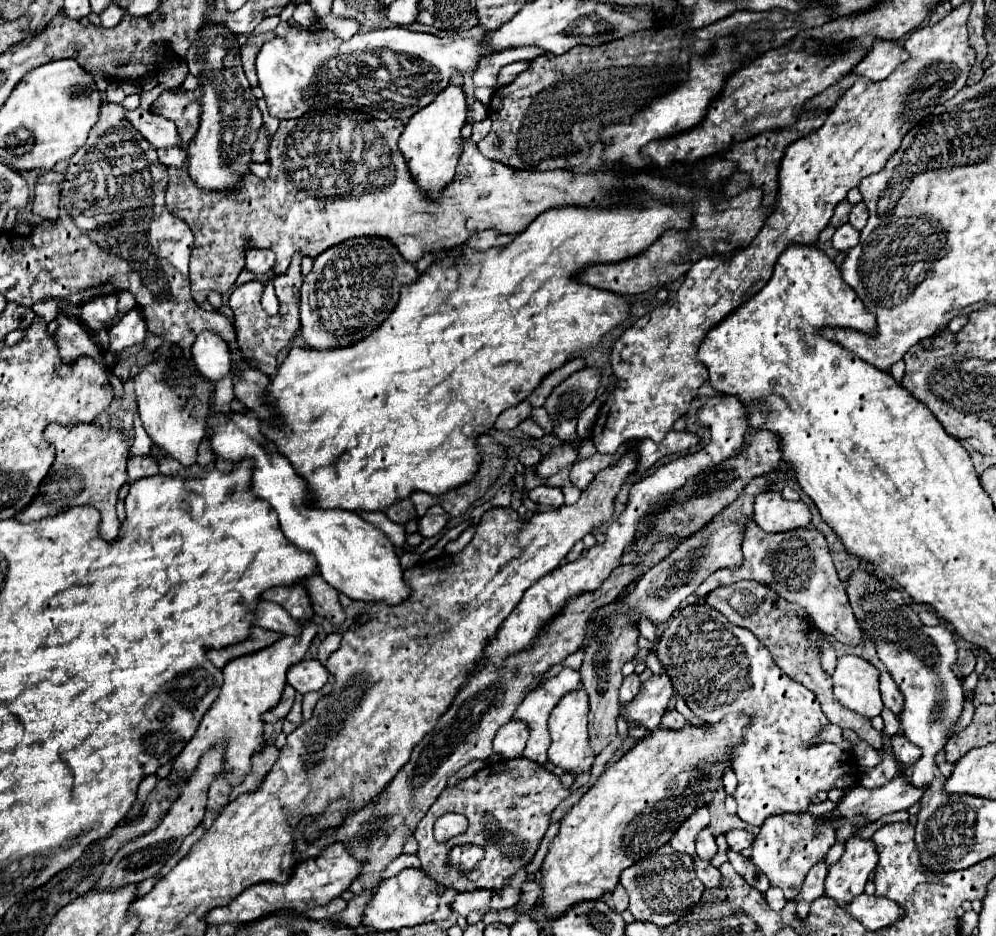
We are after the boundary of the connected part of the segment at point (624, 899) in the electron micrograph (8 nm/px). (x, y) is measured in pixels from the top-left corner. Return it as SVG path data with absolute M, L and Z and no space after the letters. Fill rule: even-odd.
M617 885L613 891L609 891L609 893L605 893L605 895L603 895L603 901L605 901L613 911L621 913L621 911L625 911L625 909L627 909L629 897L627 897L627 891L625 891L621 885Z

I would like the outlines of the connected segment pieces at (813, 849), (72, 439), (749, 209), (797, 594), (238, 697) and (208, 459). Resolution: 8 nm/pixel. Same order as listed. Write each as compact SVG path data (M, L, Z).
M779 813L779 815L771 815L765 819L765 823L761 825L753 845L751 845L751 857L749 861L759 867L771 887L779 887L785 893L785 899L795 899L797 891L801 891L805 875L809 873L809 869L819 863L821 859L825 859L827 851L833 847L835 843L835 825L833 821L821 819L821 825L817 827L819 817L811 815L811 813Z
M49 425L43 431L43 439L55 447L55 461L45 479L41 481L39 493L33 497L29 507L21 509L13 519L19 523L39 521L45 517L53 517L61 511L79 505L91 505L101 513L99 535L105 541L113 541L119 533L121 521L115 513L117 491L127 481L127 451L129 445L125 437L115 427L95 427L95 425Z
M339 111L337 115L339 115L339 117L335 117L335 119L319 119L319 121L317 121L317 119L313 121L311 113L309 113L309 115L301 115L301 117L297 117L297 119L283 119L283 121L279 123L279 129L277 129L275 137L271 139L271 145L269 145L269 161L271 161L269 177L267 177L265 181L259 181L259 179L245 179L233 193L231 193L231 191L229 191L229 193L201 191L199 187L193 185L193 181L191 181L191 177L189 177L189 173L187 173L185 167L181 167L181 169L169 169L169 183L167 183L167 193L165 193L165 195L167 195L167 209L169 209L175 217L183 219L183 221L191 227L191 231L193 231L193 235L195 235L195 247L193 247L193 253L191 253L191 269L189 269L189 271L191 271L191 291L193 291L193 299L195 299L197 303L203 303L211 291L217 291L217 293L229 291L229 287L235 283L237 275L239 275L241 269L245 267L245 253L243 253L243 251L245 251L245 245L249 245L249 247L259 247L259 249L265 247L265 249L275 251L275 253L277 253L277 259L275 259L275 273L279 275L279 273L285 273L285 271L287 271L287 267L289 267L291 257L293 257L295 251L301 251L303 255L309 255L309 257L317 257L317 255L323 253L325 249L329 249L329 247L333 247L333 245L337 245L337 243L341 243L341 241L345 241L345 239L359 237L359 235L379 235L379 237L393 239L393 243L397 245L397 249L399 249L399 253L403 255L403 259L409 261L409 263L417 263L425 253L441 253L441 251L449 251L449 249L455 249L455 247L463 245L471 235L475 235L475 233L481 231L481 229L495 229L495 231L501 231L501 233L505 233L505 235L517 235L517 233L525 231L527 225L529 225L537 215L541 215L543 211L547 211L547 209L551 209L551 207L563 207L563 205L573 205L573 207L601 207L601 209L607 209L607 207L621 207L621 205L641 207L641 205L643 205L643 199L645 199L645 203L647 203L649 199L657 199L657 201L661 199L663 203L667 203L667 205L671 205L671 207L691 207L691 211L693 211L693 225L691 225L689 229L669 229L669 231L665 231L647 251L643 251L643 253L639 253L639 255L635 255L635 257L629 257L629 259L623 259L623 261L617 261L617 263L589 265L589 267L581 269L581 271L575 275L577 281L581 281L581 283L585 283L585 285L591 285L591 287L597 287L597 289L605 289L605 291L619 293L619 295L637 295L637 293L643 293L643 291L647 291L647 289L651 289L651 287L663 285L665 281L675 281L675 279L679 279L679 277L685 275L685 273L689 271L689 267L691 267L697 259L701 259L703 255L715 255L715 253L719 253L719 255L729 255L731 251L749 245L749 241L751 241L751 239L757 235L757 231L763 227L765 217L773 211L773 207L765 207L765 209L761 207L761 189L755 189L755 187L751 187L751 189L747 189L747 191L743 191L743 193L739 193L737 197L731 197L731 199L715 199L715 197L709 193L707 187L685 185L685 183L681 183L681 181L677 181L677 179L673 179L673 177L653 177L653 175L647 175L647 173L627 173L627 175L623 175L623 173L613 171L613 169L591 171L591 173L573 173L573 171L557 171L557 169L553 169L553 171L513 171L513 169L507 169L503 163L495 163L493 159L485 159L485 157L477 151L477 145L475 145L473 141L469 141L469 139L463 140L463 152L461 157L459 157L459 163L457 163L455 179L453 179L453 181L449 183L449 187L445 189L445 195L443 195L439 201L433 203L433 201L429 201L425 195L421 195L421 191L417 189L417 185L413 183L413 179L411 179L411 175L409 175L409 169L407 169L407 163L405 163L401 151L397 149L397 139L399 139L399 135L403 133L403 127L405 127L403 121L397 121L397 119L381 121L381 119L375 119L375 117L371 117L371 115L361 115L359 111L351 111L351 113Z
M753 519L747 521L743 531L743 555L745 563L741 569L719 569L711 573L695 591L695 597L705 597L707 591L713 591L719 585L731 585L739 579L755 579L757 583L765 583L769 589L787 597L789 601L805 607L807 615L813 619L815 627L827 635L833 635L841 643L857 645L861 641L861 629L851 611L845 585L841 583L833 559L829 555L829 547L825 535L817 529L793 529L783 533L765 533Z
M301 621L299 635L283 635L273 645L269 645L261 651L249 653L245 657L231 659L223 667L221 695L213 701L213 707L209 707L209 711L203 715L197 733L175 759L173 771L179 773L179 777L187 779L191 775L191 771L195 769L199 757L223 737L229 741L229 747L225 751L225 769L233 771L235 775L249 773L251 755L257 753L265 745L265 739L261 737L263 735L261 713L265 713L277 705L277 701L281 699L281 693L285 689L285 683L287 683L285 681L287 669L305 657L315 633L317 633L315 621Z
M203 439L201 445L199 445L199 459L197 459L197 463L199 463L201 467L207 467L209 463L213 463L213 459L215 459L215 455L213 455L207 439Z

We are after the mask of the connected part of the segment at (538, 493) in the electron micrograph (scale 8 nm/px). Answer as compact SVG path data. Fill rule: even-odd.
M535 487L529 491L529 499L539 505L563 505L563 493L559 487Z

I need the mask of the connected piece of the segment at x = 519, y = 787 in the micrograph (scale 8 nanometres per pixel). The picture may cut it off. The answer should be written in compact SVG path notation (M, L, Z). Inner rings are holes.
M525 757L489 763L485 769L477 771L465 781L459 781L455 787L445 787L445 791L441 791L437 801L429 807L427 815L417 825L413 835L419 843L417 857L421 859L421 867L441 885L455 887L457 891L501 889L501 885L513 873L517 873L533 859L539 841L549 827L551 811L569 795L571 791L561 787L557 775L549 773L543 765L533 763ZM445 813L465 815L469 827L465 833L445 843L435 843L433 823ZM461 843L477 843L487 849L483 861L479 861L475 869L467 875L461 875L457 869L447 869L447 853L453 845Z

